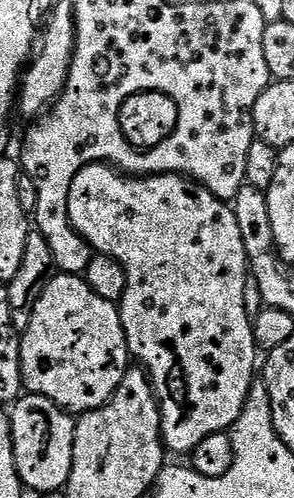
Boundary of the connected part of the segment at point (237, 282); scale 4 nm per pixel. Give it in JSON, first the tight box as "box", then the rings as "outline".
{"box":[68,162,260,455],"outline":[[[94,162],[84,167],[72,180],[72,188],[68,192],[68,216],[72,228],[97,253],[112,256],[124,268],[124,276],[128,276],[128,288],[120,303],[122,327],[126,343],[131,355],[138,358],[150,381],[154,383],[154,393],[158,395],[158,407],[162,413],[162,440],[167,451],[174,454],[193,455],[198,444],[208,440],[208,436],[227,433],[236,420],[244,412],[244,404],[250,398],[250,390],[254,387],[256,375],[260,370],[260,351],[254,339],[254,324],[246,314],[244,304],[244,284],[248,277],[248,263],[244,236],[240,236],[240,224],[236,224],[233,205],[224,203],[215,194],[208,192],[206,186],[183,178],[181,174],[152,174],[149,176],[127,176],[109,164]]]}

